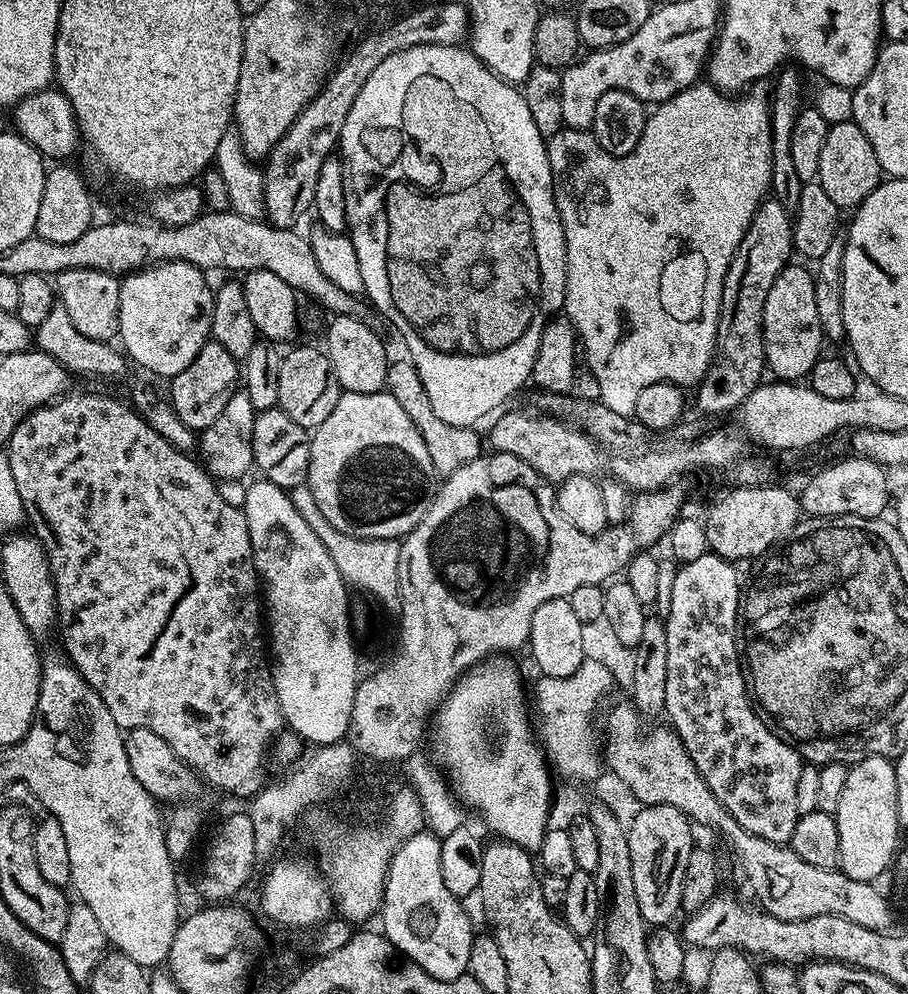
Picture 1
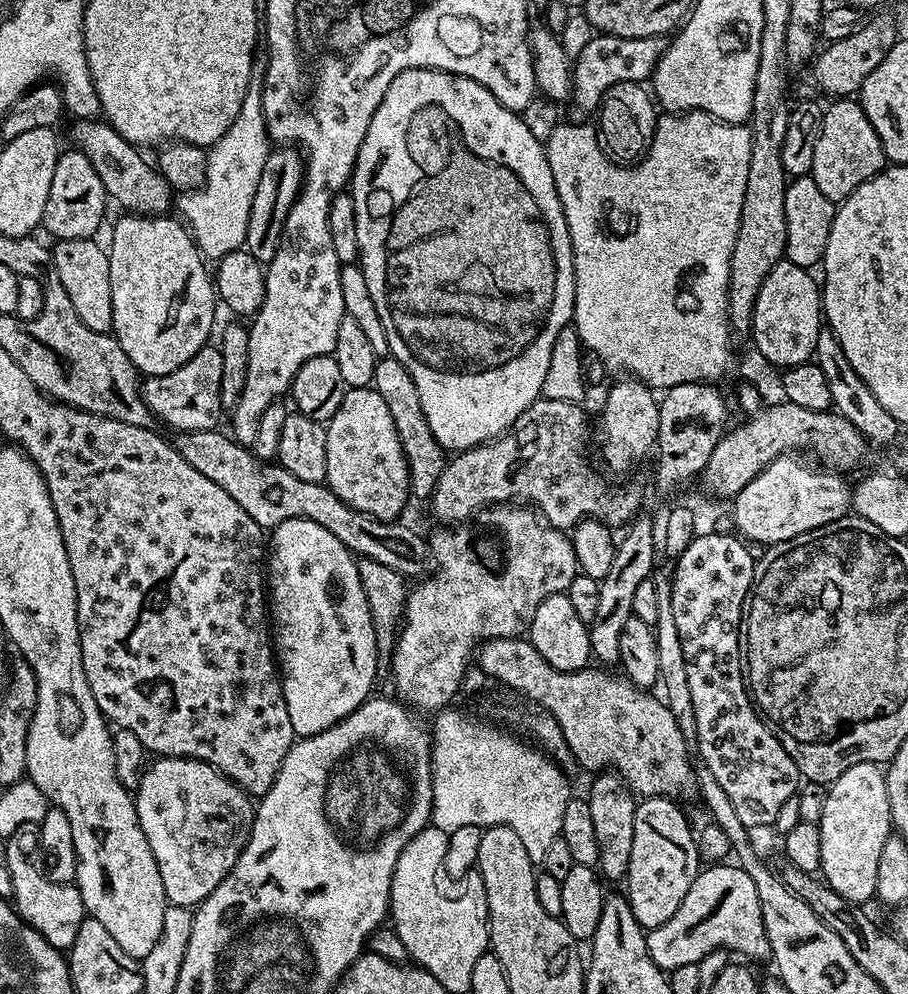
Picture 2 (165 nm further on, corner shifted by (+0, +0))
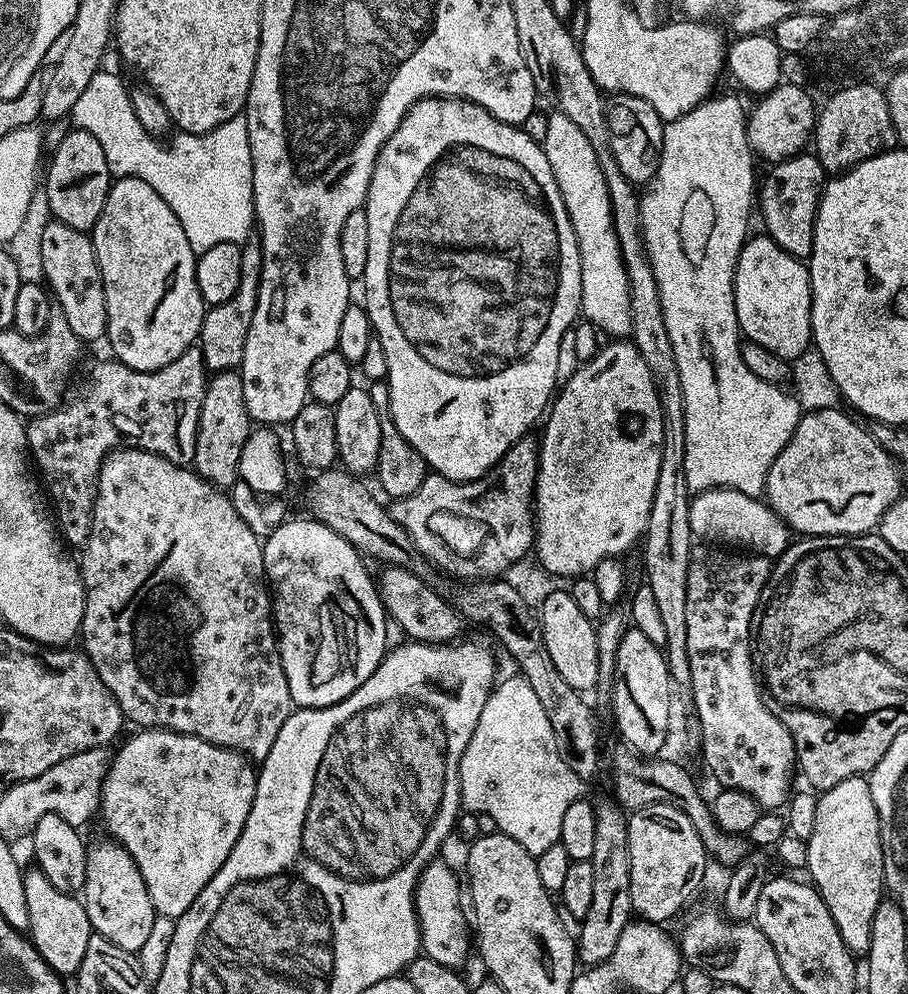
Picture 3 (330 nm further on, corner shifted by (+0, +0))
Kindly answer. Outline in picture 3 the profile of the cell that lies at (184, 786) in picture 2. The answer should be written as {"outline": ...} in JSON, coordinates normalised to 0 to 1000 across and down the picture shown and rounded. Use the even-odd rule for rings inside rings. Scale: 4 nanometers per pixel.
{"outline":[[[154,734],[151,737],[151,740],[143,741],[132,754],[130,752],[127,754],[123,771],[115,785],[112,822],[115,821],[116,829],[123,836],[122,844],[135,851],[148,863],[148,867],[161,887],[165,907],[172,913],[173,919],[193,924],[199,922],[205,915],[209,915],[214,903],[218,903],[218,899],[222,899],[222,895],[231,887],[231,883],[236,883],[236,879],[240,879],[240,875],[244,875],[244,867],[249,867],[249,863],[253,863],[253,855],[258,855],[258,847],[262,847],[262,843],[271,831],[275,811],[280,807],[284,777],[279,766],[265,757],[260,757],[257,753],[246,753],[239,748],[232,748],[217,740],[206,740],[199,736],[184,734]]]}

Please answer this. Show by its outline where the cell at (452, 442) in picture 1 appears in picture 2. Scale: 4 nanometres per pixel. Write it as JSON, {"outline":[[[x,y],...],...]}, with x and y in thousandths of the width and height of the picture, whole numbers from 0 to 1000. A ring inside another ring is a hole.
{"outline":[[[428,356],[415,361],[409,389],[413,390],[416,396],[421,396],[421,401],[430,412],[430,421],[434,421],[434,433],[438,433],[438,441],[449,466],[453,498],[457,502],[459,499],[460,502],[470,504],[482,489],[482,481],[487,481],[491,456],[478,441],[478,437],[474,437],[474,429],[469,425],[469,419],[465,416],[465,404],[460,404],[460,388],[456,388],[456,380],[447,372],[447,368],[443,368],[438,360]]]}

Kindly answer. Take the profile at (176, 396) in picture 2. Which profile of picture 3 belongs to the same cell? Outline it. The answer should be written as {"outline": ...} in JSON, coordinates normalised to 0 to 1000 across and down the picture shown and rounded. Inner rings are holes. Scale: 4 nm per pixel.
{"outline":[[[218,348],[204,352],[196,360],[192,360],[192,364],[187,364],[187,368],[178,368],[169,374],[148,372],[127,360],[119,360],[116,366],[110,366],[102,372],[101,387],[94,398],[86,399],[80,406],[72,405],[56,414],[50,414],[30,428],[31,454],[51,488],[62,526],[76,548],[91,549],[97,546],[97,538],[101,535],[101,504],[106,502],[106,480],[121,453],[133,449],[155,451],[182,459],[187,465],[199,469],[211,467],[225,388],[229,385],[229,379],[222,352]]]}

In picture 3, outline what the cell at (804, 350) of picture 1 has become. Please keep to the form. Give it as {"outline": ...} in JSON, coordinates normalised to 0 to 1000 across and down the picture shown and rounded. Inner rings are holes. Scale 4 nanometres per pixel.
{"outline":[[[836,236],[819,242],[811,265],[813,328],[823,341],[873,364],[894,346],[894,281],[884,261],[858,249],[846,236]]]}

